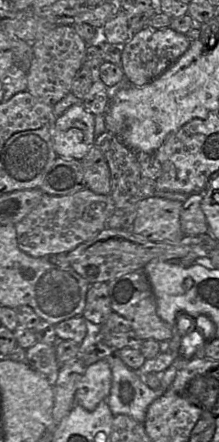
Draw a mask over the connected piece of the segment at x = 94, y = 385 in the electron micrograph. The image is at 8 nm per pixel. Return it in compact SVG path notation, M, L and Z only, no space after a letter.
M99 360L88 367L79 383L79 387L75 394L76 402L88 411L93 411L97 408L99 403L106 400L111 389L112 374L111 368L107 361Z

